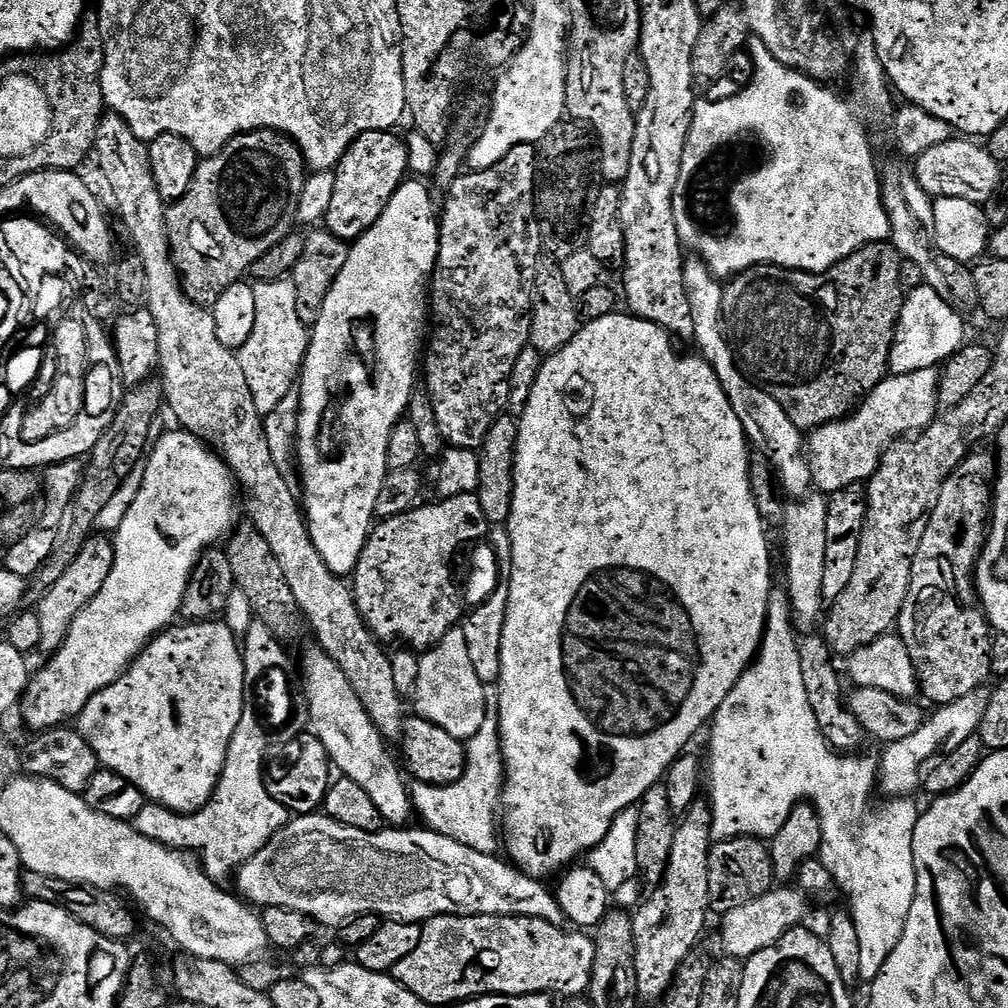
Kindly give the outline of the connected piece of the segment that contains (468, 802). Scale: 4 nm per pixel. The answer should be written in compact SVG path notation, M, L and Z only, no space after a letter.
M488 723L474 738L466 742L466 762L467 771L455 782L460 785L460 838L458 843L462 843L477 851L488 854L497 853L498 840L494 828L490 821L477 818L472 814L472 809L476 804L474 800L480 798L482 805L489 804L493 796L499 797L502 792L504 779L506 776L506 757L503 753L502 737L499 733L499 727L495 723Z

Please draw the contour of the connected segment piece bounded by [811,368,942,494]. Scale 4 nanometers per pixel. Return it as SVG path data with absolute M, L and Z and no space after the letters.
M936 368L918 370L905 376L892 374L869 392L847 418L815 429L811 434L816 437L815 450L820 467L819 474L814 477L815 483L826 481L823 491L831 494L871 480L881 465L881 461L876 460L876 443L884 444L907 432L920 434L933 427L938 420L936 407L942 404L941 391L942 376Z

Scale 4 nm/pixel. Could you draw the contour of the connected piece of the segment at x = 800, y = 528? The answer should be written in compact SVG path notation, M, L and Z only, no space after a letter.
M809 495L795 505L792 524L786 540L786 560L788 562L788 584L790 602L794 612L792 624L795 633L803 638L813 637L824 601L822 598L824 566L826 556L826 522L828 514L828 500L825 495Z

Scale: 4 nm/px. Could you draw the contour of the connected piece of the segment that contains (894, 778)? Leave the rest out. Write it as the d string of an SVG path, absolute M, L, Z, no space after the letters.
M982 687L974 694L968 694L966 698L958 698L953 704L939 707L936 710L938 712L925 721L918 734L910 734L910 738L889 743L888 753L884 756L884 768L882 764L882 784L884 780L885 786L896 792L892 794L916 794L912 792L920 788L920 775L924 776L926 772L924 764L931 765L943 752L949 754L957 751L980 732L986 721L987 710L992 705L991 698L992 692L987 687Z

